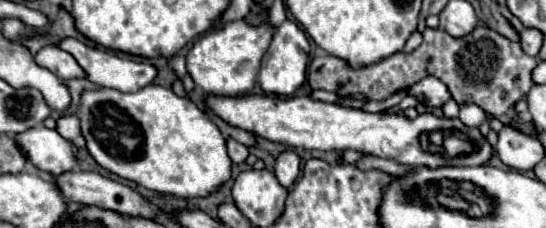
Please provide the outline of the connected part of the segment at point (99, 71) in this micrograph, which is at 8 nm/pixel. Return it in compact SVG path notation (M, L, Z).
M61 38L57 44L57 48L69 52L77 64L85 70L87 74L87 80L91 80L93 84L97 86L105 86L105 88L117 88L121 92L137 92L141 90L143 86L151 84L153 78L155 78L155 68L151 64L143 64L143 62L133 62L133 60L125 60L125 58L119 58L107 50L99 50L99 48L91 48L87 44L83 44L81 40L77 38Z

